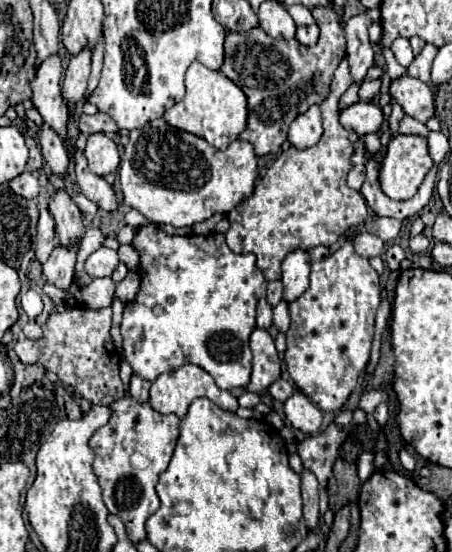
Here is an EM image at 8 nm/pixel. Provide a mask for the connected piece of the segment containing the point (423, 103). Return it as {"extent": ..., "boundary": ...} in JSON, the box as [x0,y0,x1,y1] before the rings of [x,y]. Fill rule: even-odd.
{"extent":[390,75,434,123],"boundary":[[[402,75],[390,83],[390,95],[398,101],[402,111],[422,123],[434,115],[434,95],[430,87],[414,77]]]}

